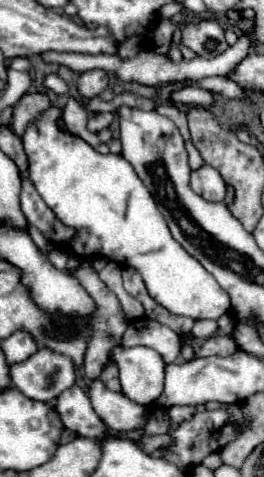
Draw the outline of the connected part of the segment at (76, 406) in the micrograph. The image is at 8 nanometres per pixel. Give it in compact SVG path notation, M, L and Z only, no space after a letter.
M72 386L72 388L64 390L56 398L54 408L66 428L78 432L80 436L90 436L90 438L102 440L106 426L104 426L104 422L100 422L100 418L92 410L92 404L88 402L88 396L82 388Z

